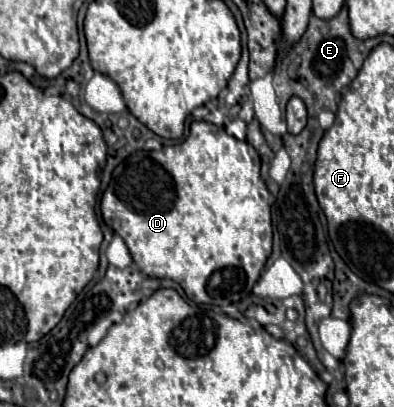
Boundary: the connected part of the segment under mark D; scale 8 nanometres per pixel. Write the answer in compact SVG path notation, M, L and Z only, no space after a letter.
M193 121L189 127L189 137L183 143L171 145L171 147L163 147L161 151L139 151L133 153L131 157L127 157L127 161L119 163L115 167L113 179L107 187L107 191L101 197L101 215L103 221L107 223L107 227L111 227L129 247L129 253L135 261L135 265L149 277L167 277L177 281L183 291L187 293L187 297L193 303L209 303L209 305L229 305L229 303L237 303L243 297L251 295L253 285L259 281L259 275L271 255L271 241L273 241L273 223L271 223L271 207L269 207L269 191L267 185L261 177L261 159L257 155L257 151L245 143L245 141L237 141L235 137L227 135L225 129L207 123L207 121Z

